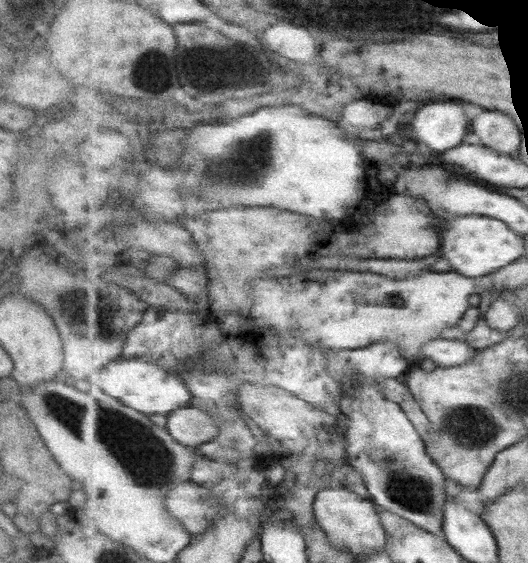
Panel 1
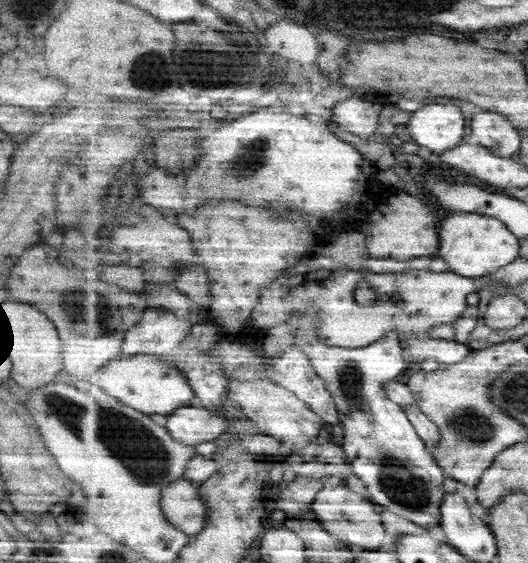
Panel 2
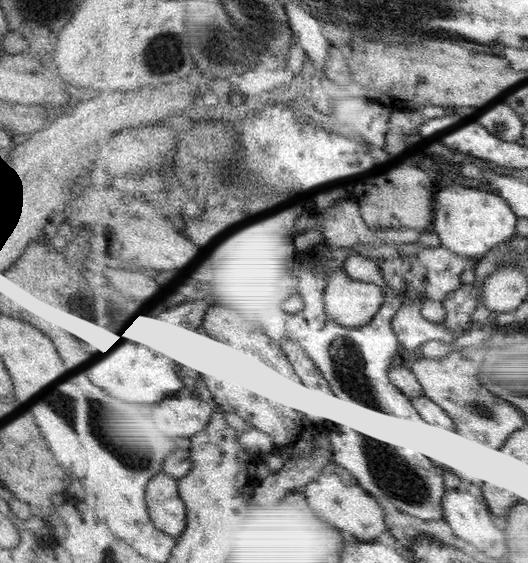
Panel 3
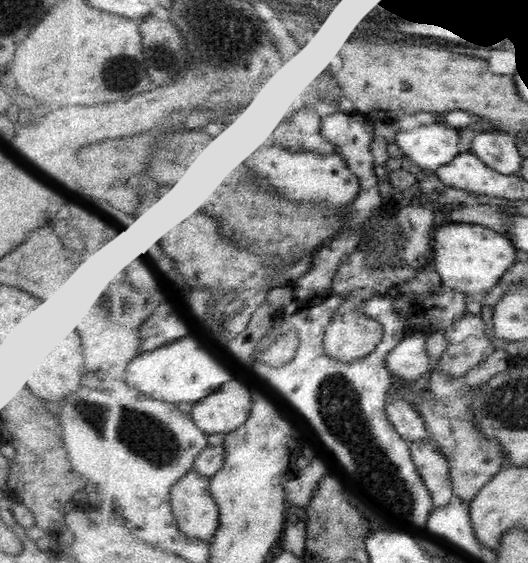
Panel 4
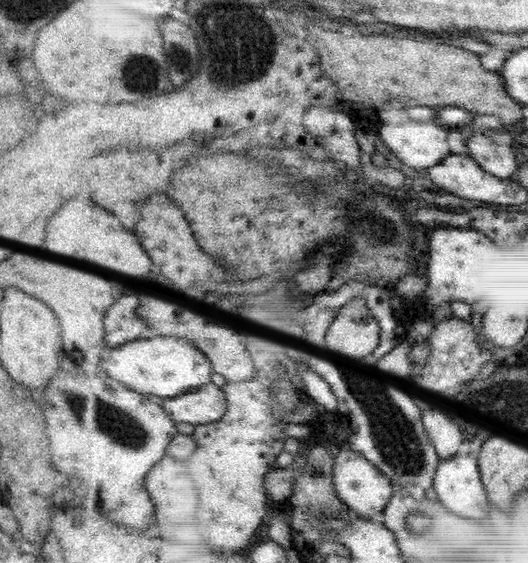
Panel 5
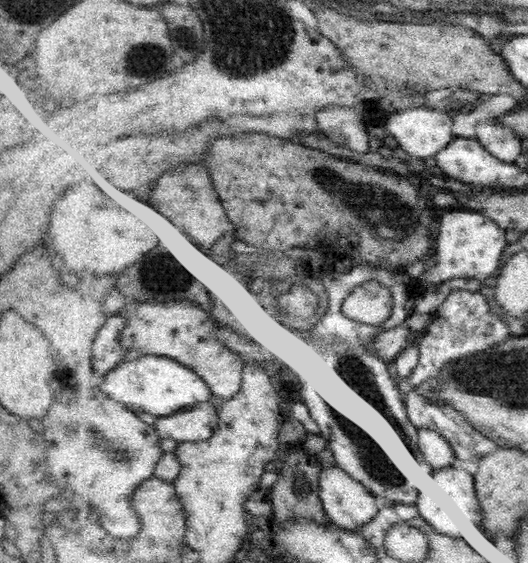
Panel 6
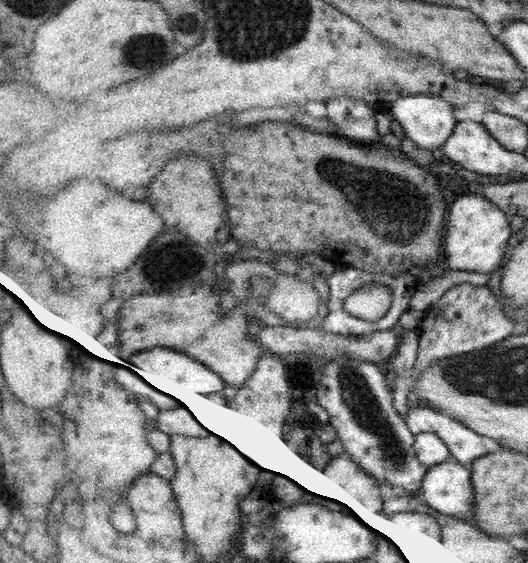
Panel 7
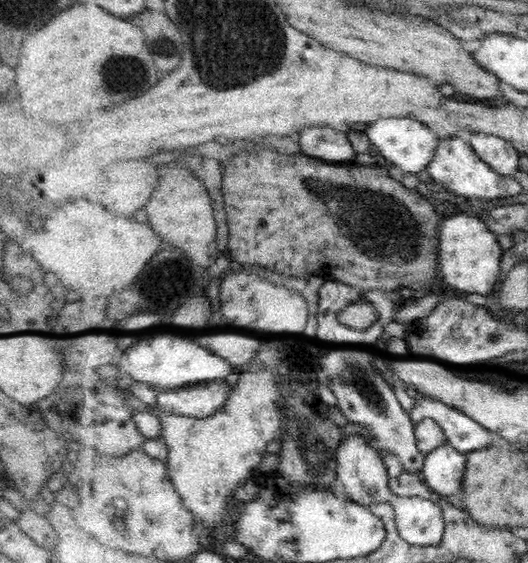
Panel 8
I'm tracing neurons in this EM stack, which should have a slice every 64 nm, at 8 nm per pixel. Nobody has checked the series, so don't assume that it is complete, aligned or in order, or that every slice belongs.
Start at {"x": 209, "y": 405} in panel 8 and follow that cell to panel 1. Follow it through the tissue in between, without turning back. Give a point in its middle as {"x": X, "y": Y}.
{"x": 192, "y": 427}

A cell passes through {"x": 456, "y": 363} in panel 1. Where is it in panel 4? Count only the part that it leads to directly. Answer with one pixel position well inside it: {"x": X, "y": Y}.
{"x": 408, "y": 361}

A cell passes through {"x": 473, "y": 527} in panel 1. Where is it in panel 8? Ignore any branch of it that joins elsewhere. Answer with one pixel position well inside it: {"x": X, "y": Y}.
{"x": 444, "y": 469}

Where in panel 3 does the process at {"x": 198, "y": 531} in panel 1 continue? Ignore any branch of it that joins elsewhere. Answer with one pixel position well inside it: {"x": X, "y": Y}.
{"x": 166, "y": 510}

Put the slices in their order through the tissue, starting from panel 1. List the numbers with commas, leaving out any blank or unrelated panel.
1, 2, 3, 4, 5, 6, 7, 8

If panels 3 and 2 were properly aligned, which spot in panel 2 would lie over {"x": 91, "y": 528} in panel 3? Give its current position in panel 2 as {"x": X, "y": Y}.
{"x": 91, "y": 536}

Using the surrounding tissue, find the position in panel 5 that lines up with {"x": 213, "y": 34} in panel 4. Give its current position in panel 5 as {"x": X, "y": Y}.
{"x": 231, "y": 43}

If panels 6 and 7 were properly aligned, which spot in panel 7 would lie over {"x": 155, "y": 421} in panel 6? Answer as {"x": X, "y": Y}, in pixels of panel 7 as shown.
{"x": 160, "y": 416}

